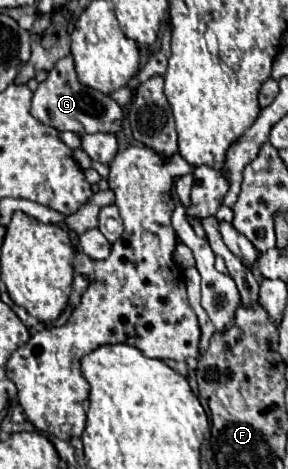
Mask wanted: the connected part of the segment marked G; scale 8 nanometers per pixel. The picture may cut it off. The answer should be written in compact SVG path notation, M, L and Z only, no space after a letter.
M71 55L63 57L49 71L49 77L43 83L39 83L39 89L32 97L31 114L45 125L49 125L57 131L71 131L77 137L91 135L97 131L109 131L115 135L121 131L121 121L123 121L121 107L109 95L89 89L77 81L75 63L73 63Z

